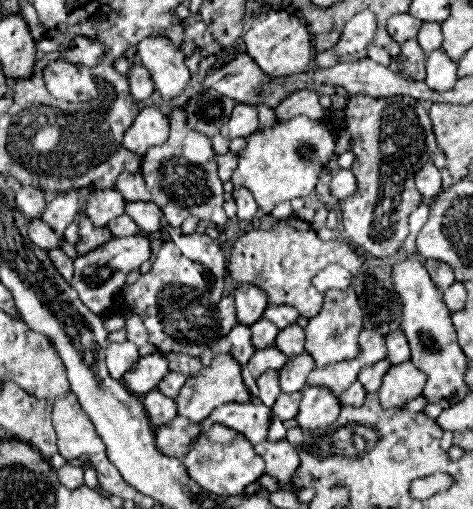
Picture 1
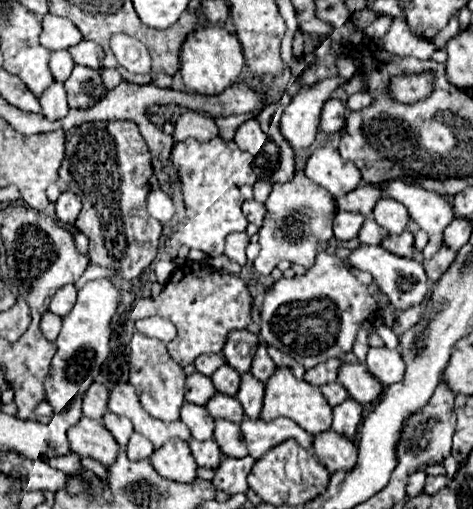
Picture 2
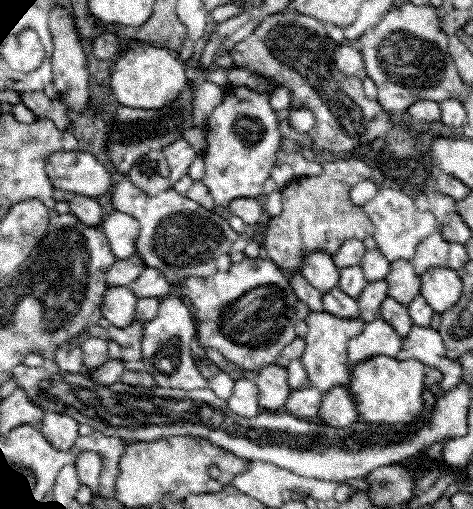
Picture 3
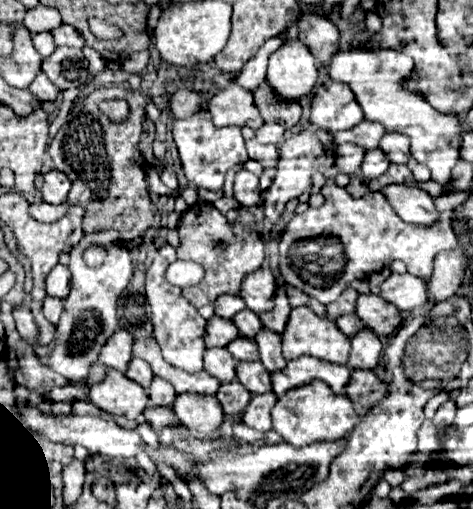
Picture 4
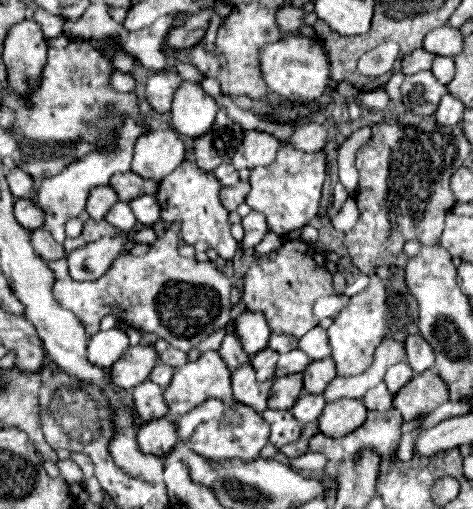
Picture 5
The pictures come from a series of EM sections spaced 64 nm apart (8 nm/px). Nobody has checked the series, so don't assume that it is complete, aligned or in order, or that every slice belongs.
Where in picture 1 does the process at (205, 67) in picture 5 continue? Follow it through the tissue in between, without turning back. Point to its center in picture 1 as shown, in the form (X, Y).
(224, 9)

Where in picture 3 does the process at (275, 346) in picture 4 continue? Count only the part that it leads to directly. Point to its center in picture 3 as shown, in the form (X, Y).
(337, 302)

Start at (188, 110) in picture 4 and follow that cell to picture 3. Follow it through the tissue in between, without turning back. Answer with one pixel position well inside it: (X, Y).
(208, 96)

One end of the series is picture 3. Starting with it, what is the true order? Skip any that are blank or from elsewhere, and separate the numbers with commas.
3, 1, 2, 5, 4

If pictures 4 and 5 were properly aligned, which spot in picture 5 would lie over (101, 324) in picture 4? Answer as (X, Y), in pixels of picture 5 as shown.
(429, 326)

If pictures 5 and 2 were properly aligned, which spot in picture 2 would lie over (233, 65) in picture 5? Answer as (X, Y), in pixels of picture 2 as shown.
(275, 56)

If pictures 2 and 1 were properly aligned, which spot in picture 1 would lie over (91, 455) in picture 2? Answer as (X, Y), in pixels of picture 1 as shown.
(401, 401)

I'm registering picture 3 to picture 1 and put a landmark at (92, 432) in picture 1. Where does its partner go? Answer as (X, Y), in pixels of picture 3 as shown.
(279, 470)

